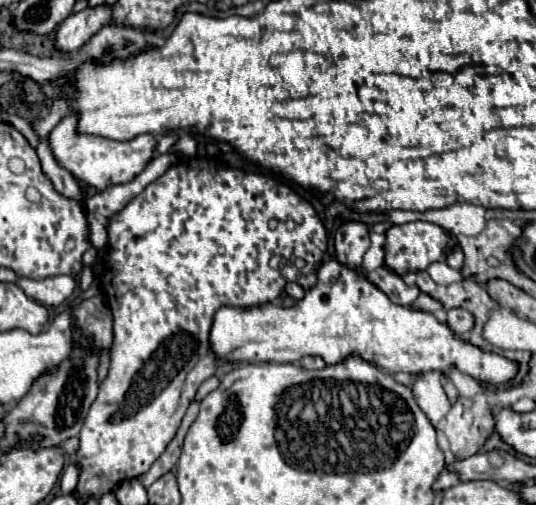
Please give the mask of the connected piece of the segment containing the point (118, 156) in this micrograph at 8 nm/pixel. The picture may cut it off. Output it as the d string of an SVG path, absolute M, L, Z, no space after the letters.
M77 113L65 115L59 121L59 125L49 133L49 143L51 143L55 159L67 171L71 171L77 181L85 183L87 187L103 191L111 185L127 183L135 175L139 175L155 155L157 141L155 141L155 135L151 135L151 133L139 135L131 141L113 141L113 139L105 139L105 137L95 137L95 135L81 135L77 131L77 123L79 123Z

